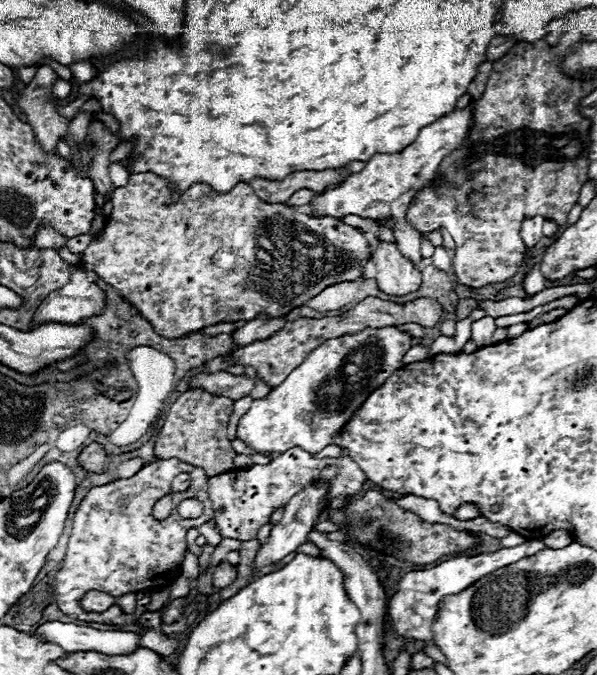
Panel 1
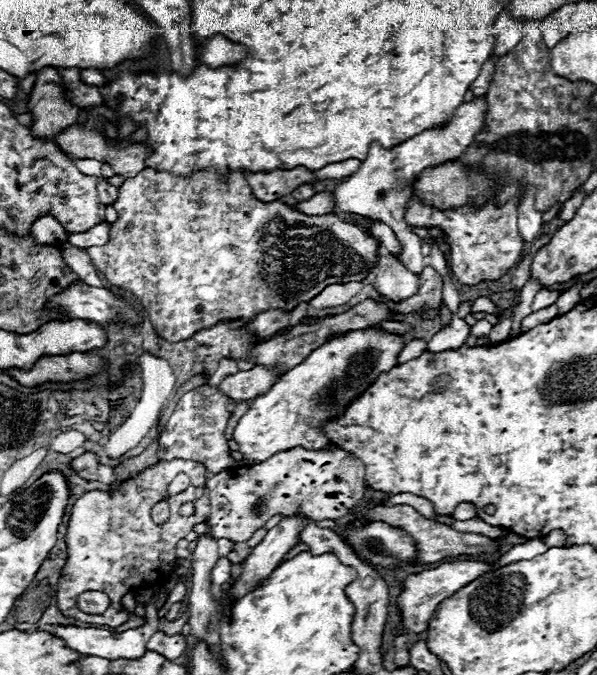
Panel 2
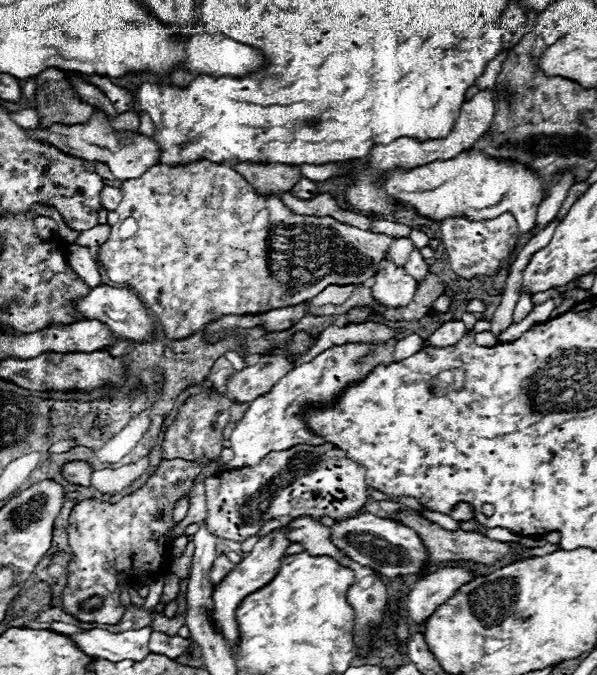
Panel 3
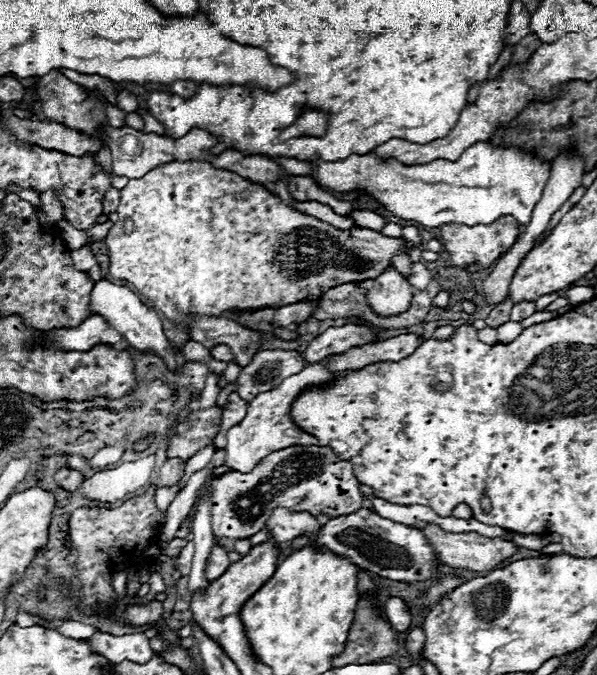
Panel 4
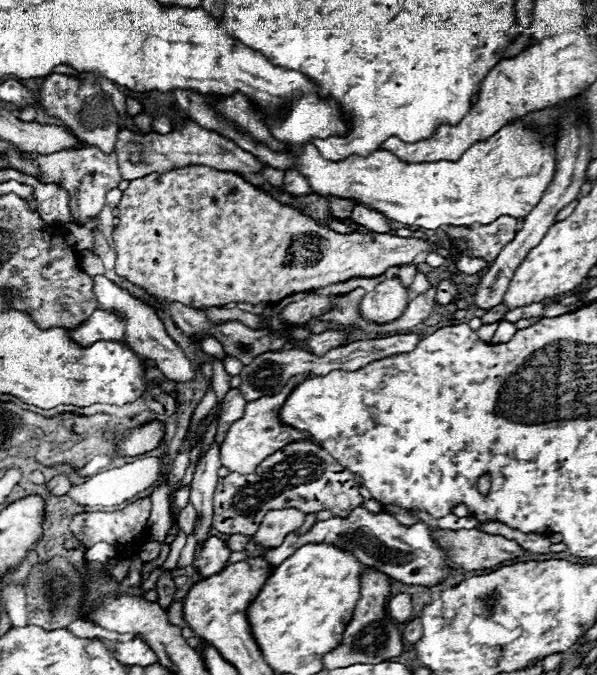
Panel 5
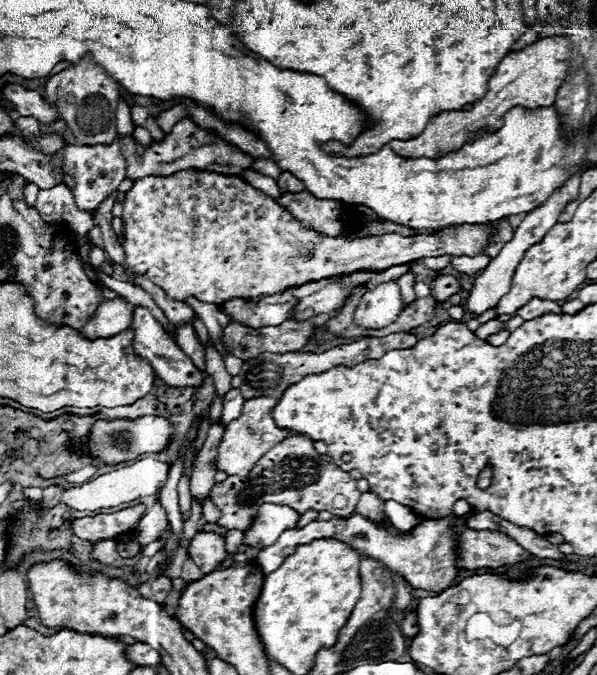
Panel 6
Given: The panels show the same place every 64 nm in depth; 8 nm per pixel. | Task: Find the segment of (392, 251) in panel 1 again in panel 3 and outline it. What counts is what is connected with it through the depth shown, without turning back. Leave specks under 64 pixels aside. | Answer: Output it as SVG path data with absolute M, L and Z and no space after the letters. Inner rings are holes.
M384 260L384 266L380 266L374 278L372 296L390 308L406 306L418 288L418 282L390 260Z

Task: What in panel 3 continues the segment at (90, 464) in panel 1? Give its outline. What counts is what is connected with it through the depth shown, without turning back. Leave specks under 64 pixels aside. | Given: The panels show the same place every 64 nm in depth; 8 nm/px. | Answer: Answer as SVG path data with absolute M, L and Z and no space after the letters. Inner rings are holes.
M74 460L74 462L68 462L64 468L62 468L62 474L66 476L66 480L74 482L74 484L82 484L82 486L88 486L90 480L92 480L92 466L84 460Z

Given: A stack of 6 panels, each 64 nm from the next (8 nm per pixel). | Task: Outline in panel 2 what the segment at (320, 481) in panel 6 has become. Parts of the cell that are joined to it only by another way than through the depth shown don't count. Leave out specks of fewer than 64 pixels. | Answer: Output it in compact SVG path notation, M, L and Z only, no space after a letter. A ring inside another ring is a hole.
M296 446L296 450L284 450L284 454L274 454L272 458L252 464L252 466L238 466L232 470L224 470L206 482L208 486L208 496L210 496L210 518L208 524L212 528L214 538L228 538L232 542L246 542L250 536L258 530L264 528L264 522L272 518L274 514L290 516L294 512L304 512L310 520L340 520L344 518L350 510L354 510L362 500L364 500L364 464L356 460L352 454L346 450L304 450L302 446Z

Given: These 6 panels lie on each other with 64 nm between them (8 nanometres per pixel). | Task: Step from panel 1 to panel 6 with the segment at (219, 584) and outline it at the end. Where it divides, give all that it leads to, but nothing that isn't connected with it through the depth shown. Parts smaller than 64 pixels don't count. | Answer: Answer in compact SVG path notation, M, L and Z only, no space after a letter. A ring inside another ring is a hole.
M198 532L190 542L188 554L204 574L210 574L224 562L224 558L228 556L228 550L224 546L222 536L214 532Z

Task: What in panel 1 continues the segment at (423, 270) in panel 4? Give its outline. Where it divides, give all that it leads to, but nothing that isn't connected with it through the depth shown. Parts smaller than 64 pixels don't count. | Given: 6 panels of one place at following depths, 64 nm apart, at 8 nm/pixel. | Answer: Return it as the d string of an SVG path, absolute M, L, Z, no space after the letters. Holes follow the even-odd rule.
M470 108L456 110L452 114L438 118L434 124L424 126L418 138L410 146L406 146L402 152L374 154L366 162L366 168L362 172L350 174L340 186L324 190L322 194L316 194L314 200L310 202L312 206L310 216L344 218L348 214L356 214L362 218L394 218L398 222L398 230L394 234L398 248L402 250L402 254L406 254L416 264L422 258L420 256L420 234L412 230L410 226L406 226L408 206L414 194L432 180L442 158L462 144L462 140L466 138L466 132L470 130L470 124L472 124Z

